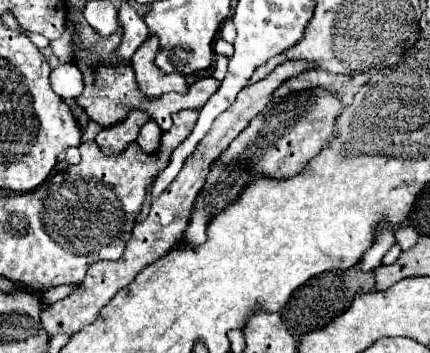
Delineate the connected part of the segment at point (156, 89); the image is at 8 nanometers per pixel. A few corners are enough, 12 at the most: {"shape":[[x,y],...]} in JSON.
{"shape":[[154,41],[132,57],[140,91],[148,99],[186,93],[184,75],[154,65]]}

